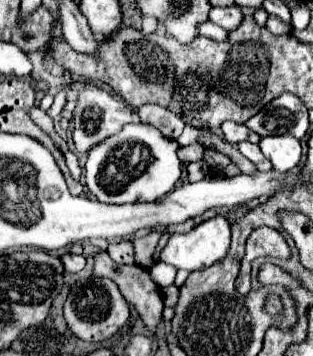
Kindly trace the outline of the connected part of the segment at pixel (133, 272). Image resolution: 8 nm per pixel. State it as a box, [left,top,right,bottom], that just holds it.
[92,251,164,335]

